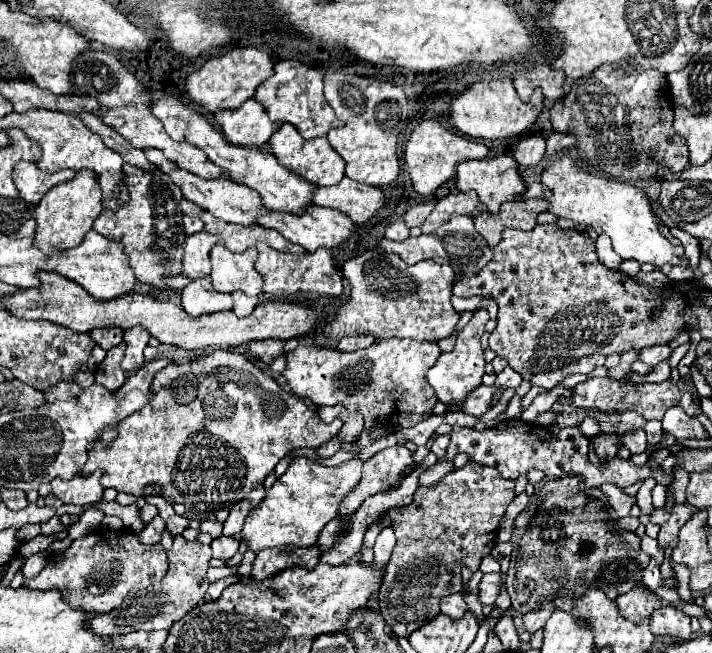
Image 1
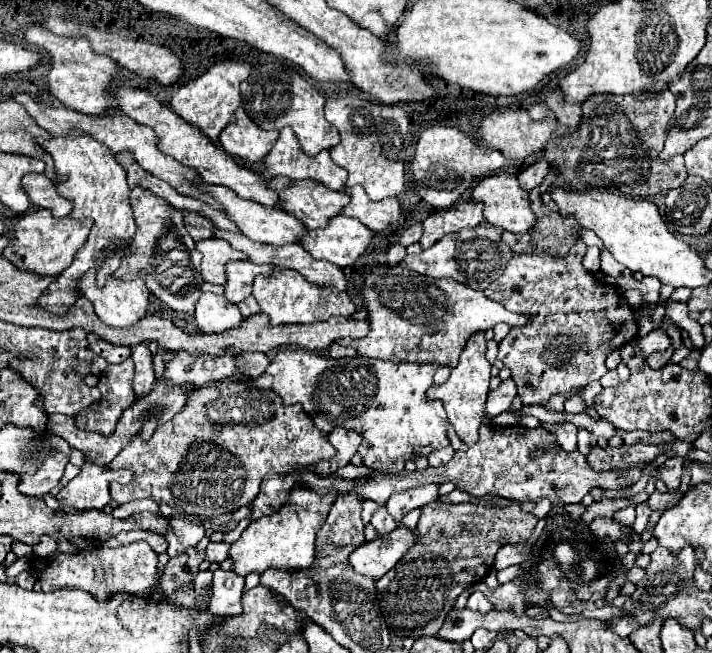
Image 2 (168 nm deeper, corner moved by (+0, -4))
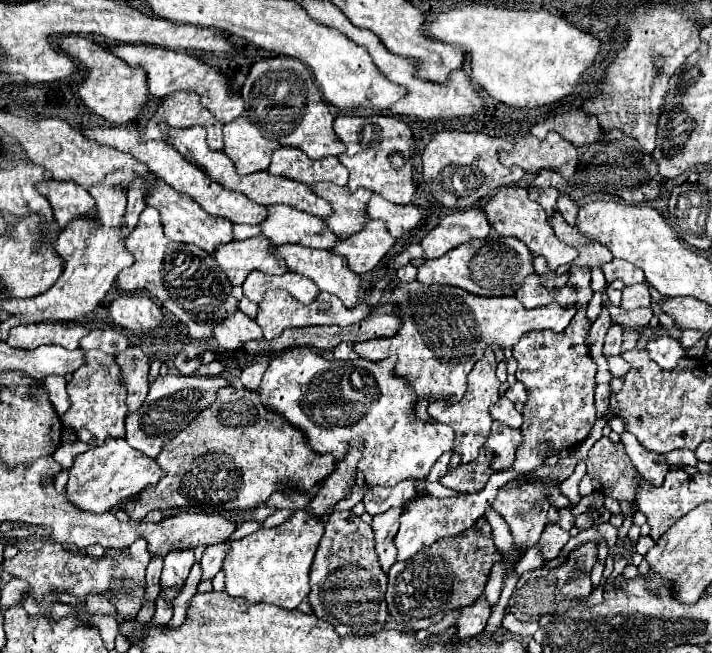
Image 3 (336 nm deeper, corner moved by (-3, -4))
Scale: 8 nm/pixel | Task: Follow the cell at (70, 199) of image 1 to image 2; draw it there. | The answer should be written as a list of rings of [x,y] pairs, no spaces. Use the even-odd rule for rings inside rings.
[[[50,210],[42,212],[26,212],[14,230],[12,242],[4,248],[2,256],[12,262],[16,268],[34,272],[38,276],[58,276],[62,270],[66,270],[78,248],[86,242],[86,236],[90,232],[90,220],[74,220],[74,218],[54,218]]]

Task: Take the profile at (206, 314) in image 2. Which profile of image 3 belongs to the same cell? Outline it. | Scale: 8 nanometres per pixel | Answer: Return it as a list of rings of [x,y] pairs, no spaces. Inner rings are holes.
[[[235,310],[231,316],[225,316],[221,322],[215,324],[213,338],[227,352],[235,352],[241,350],[243,342],[263,338],[263,332],[253,318],[245,316],[241,310]]]

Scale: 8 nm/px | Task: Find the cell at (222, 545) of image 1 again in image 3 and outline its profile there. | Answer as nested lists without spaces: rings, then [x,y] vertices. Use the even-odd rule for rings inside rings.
[[[221,542],[221,544],[211,544],[207,546],[203,558],[201,558],[201,568],[203,568],[203,580],[209,580],[213,578],[221,566],[223,566],[223,558],[227,556],[229,552],[229,542]]]

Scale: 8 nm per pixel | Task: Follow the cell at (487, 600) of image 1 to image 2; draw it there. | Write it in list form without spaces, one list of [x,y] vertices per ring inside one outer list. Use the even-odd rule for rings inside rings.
[[[472,592],[470,598],[468,598],[468,604],[466,604],[468,610],[478,610],[482,614],[488,614],[492,610],[492,604],[486,600],[486,596],[482,592]]]

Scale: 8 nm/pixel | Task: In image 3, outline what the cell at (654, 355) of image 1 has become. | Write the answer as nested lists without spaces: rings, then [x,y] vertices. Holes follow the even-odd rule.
[[[661,336],[653,342],[649,342],[647,352],[663,370],[673,370],[679,364],[679,360],[683,360],[687,356],[687,350],[669,336]]]

